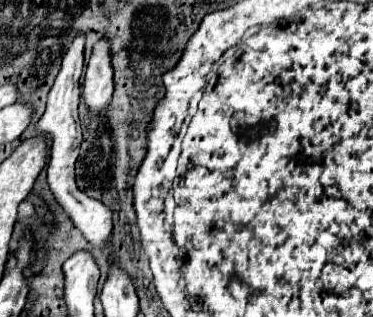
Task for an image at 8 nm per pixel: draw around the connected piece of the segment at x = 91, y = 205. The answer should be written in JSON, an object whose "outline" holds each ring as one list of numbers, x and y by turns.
{"outline":[[78,33,62,57,62,67,54,81,54,87,50,89,46,111,36,127,40,133,50,135,50,141,52,141,50,161,48,161,50,191,54,193,62,209,70,215,74,225,84,233,84,237,96,247,106,247,110,243,110,233,112,233,112,211,102,201,82,193,74,179,74,163,78,159,78,151,82,143,82,129,78,121,78,97,80,97,78,79,82,75,82,67,84,67,84,33]]}

